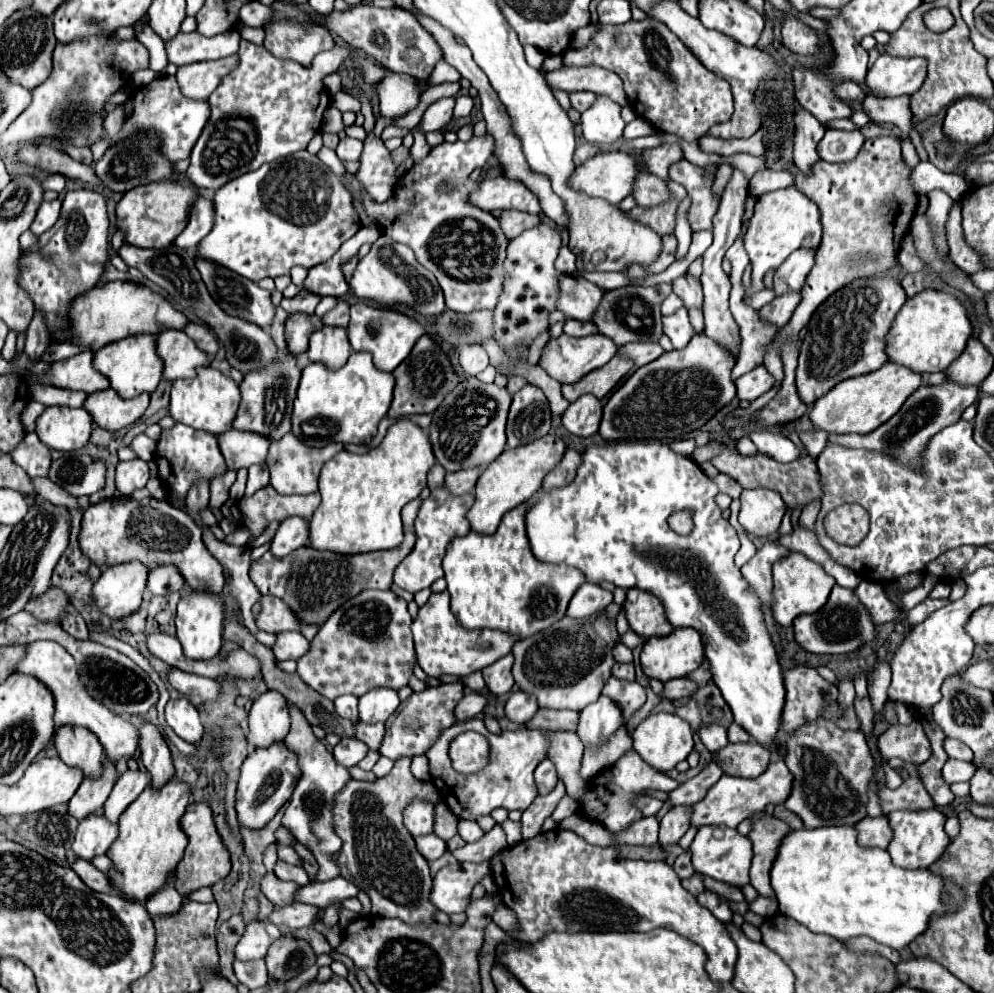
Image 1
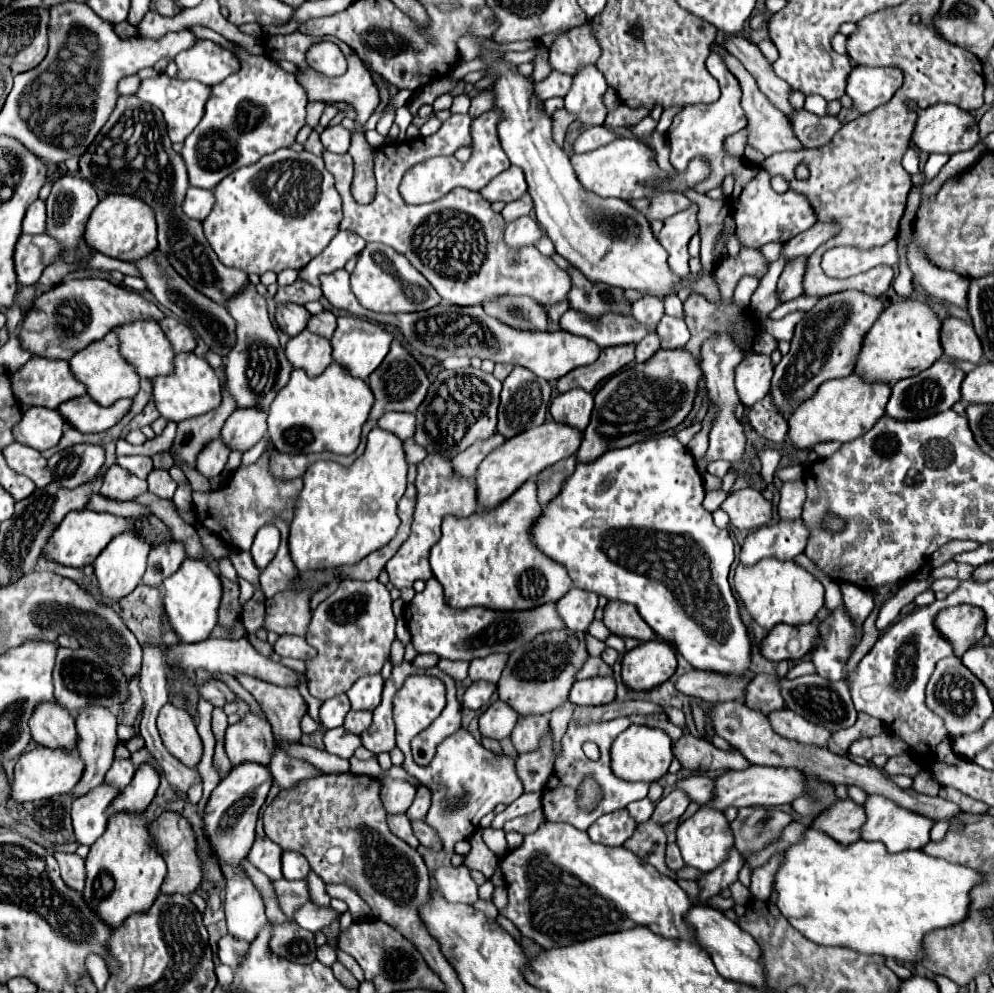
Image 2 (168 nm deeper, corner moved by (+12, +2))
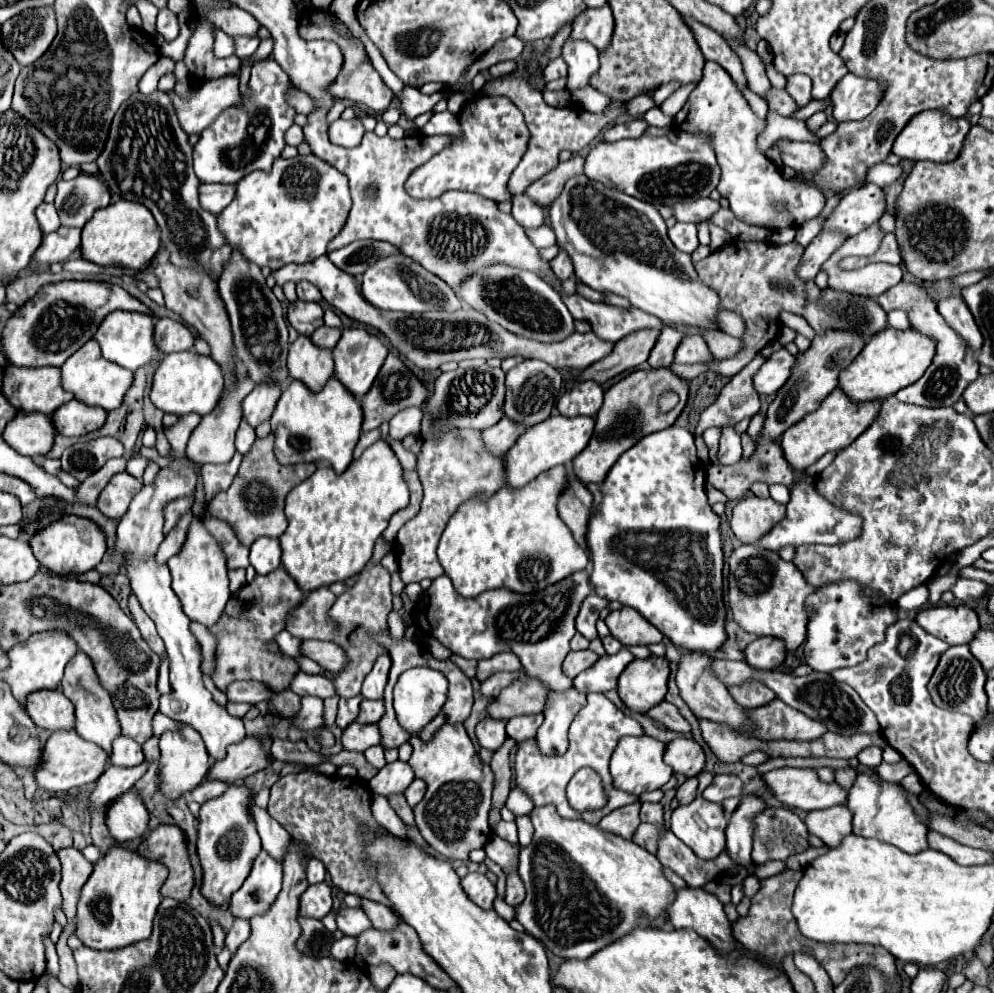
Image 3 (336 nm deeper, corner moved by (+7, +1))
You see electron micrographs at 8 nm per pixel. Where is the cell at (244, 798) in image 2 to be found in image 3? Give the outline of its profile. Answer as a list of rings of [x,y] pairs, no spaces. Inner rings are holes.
[[[232,784],[230,790],[226,790],[226,794],[222,794],[216,800],[208,800],[200,808],[198,842],[196,842],[198,850],[196,854],[202,866],[200,892],[212,906],[226,906],[230,902],[230,896],[242,886],[242,882],[250,874],[256,854],[262,848],[260,836],[248,810],[248,800],[250,800],[248,788]]]

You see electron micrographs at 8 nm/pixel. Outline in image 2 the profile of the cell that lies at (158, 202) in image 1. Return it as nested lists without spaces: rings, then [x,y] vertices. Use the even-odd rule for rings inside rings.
[[[107,195],[97,205],[97,209],[93,209],[93,213],[87,221],[85,241],[89,243],[91,249],[101,251],[109,257],[115,257],[121,261],[135,261],[157,249],[155,213],[151,213],[151,207],[147,203],[143,203],[143,199],[139,199],[139,197]]]

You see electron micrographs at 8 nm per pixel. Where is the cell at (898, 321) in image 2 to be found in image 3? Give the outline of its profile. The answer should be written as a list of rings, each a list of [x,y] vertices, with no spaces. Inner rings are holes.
[[[886,328],[878,334],[874,334],[862,352],[854,358],[854,362],[840,372],[838,388],[848,394],[852,402],[870,402],[870,400],[886,400],[888,396],[894,396],[898,390],[910,386],[916,382],[924,370],[932,364],[932,358],[936,354],[936,344],[932,338],[916,332],[914,328],[908,328],[904,332]]]

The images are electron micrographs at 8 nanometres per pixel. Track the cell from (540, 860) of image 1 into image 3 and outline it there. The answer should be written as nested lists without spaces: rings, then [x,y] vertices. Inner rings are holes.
[[[534,806],[530,812],[534,824],[532,844],[520,850],[520,878],[526,884],[526,900],[516,908],[516,918],[526,932],[540,940],[550,952],[568,960],[586,960],[604,946],[626,936],[632,928],[644,926],[646,916],[666,916],[666,906],[674,900],[674,886],[662,876],[662,864],[632,840],[618,834],[606,834],[600,826],[580,820],[560,818],[554,806]]]

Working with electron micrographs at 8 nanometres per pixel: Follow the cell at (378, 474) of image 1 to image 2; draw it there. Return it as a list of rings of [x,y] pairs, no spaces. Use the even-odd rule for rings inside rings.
[[[373,427],[369,433],[365,453],[357,457],[353,465],[343,467],[335,461],[317,461],[303,475],[303,483],[305,487],[297,497],[297,509],[289,533],[289,551],[295,567],[299,571],[307,571],[353,565],[355,561],[361,561],[369,553],[387,545],[391,537],[395,537],[397,533],[397,501],[403,497],[407,487],[407,461],[403,441],[391,431]]]

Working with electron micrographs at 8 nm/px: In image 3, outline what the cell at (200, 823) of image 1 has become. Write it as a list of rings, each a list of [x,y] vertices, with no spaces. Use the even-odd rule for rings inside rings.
[[[162,824],[150,832],[138,846],[138,854],[144,854],[148,860],[162,862],[170,874],[162,886],[162,896],[174,898],[178,902],[190,896],[194,886],[194,870],[188,860],[184,832],[176,830],[176,826]]]

